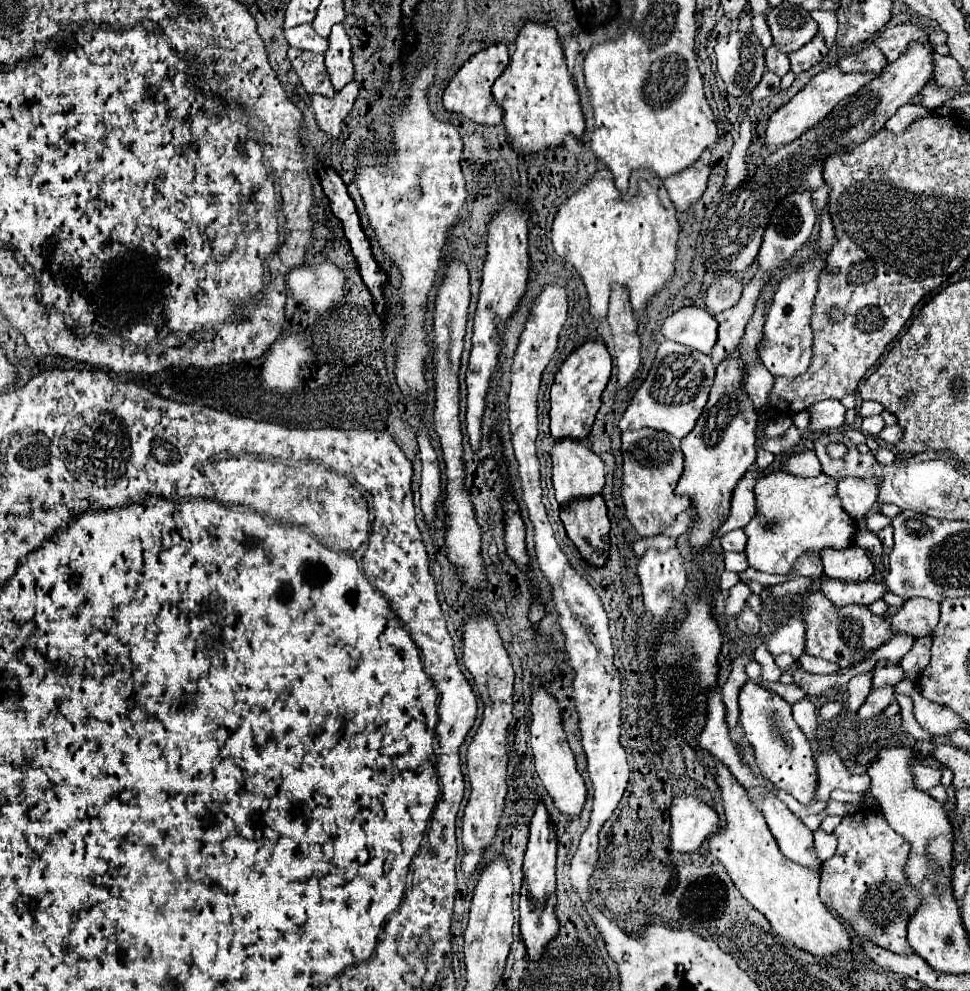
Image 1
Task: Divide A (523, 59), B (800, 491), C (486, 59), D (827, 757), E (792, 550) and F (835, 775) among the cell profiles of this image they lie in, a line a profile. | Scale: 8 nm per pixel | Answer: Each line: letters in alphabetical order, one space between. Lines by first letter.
A
B E
C
D F

